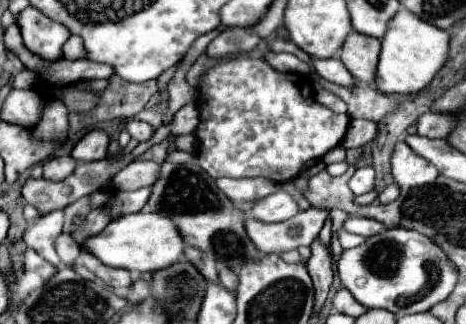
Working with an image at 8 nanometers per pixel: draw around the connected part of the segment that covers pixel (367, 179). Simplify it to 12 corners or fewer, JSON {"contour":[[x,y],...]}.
{"contour":[[373,167],[355,171],[349,187],[363,195],[375,187]]}

